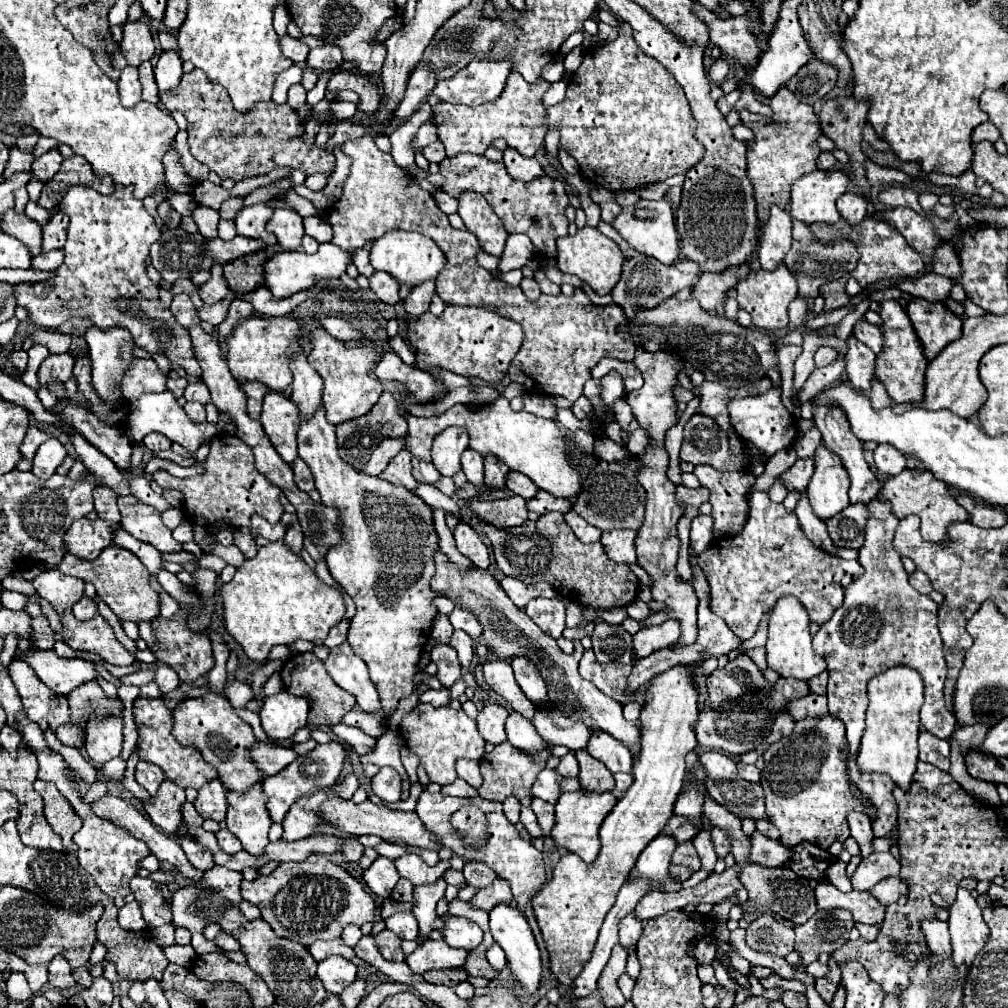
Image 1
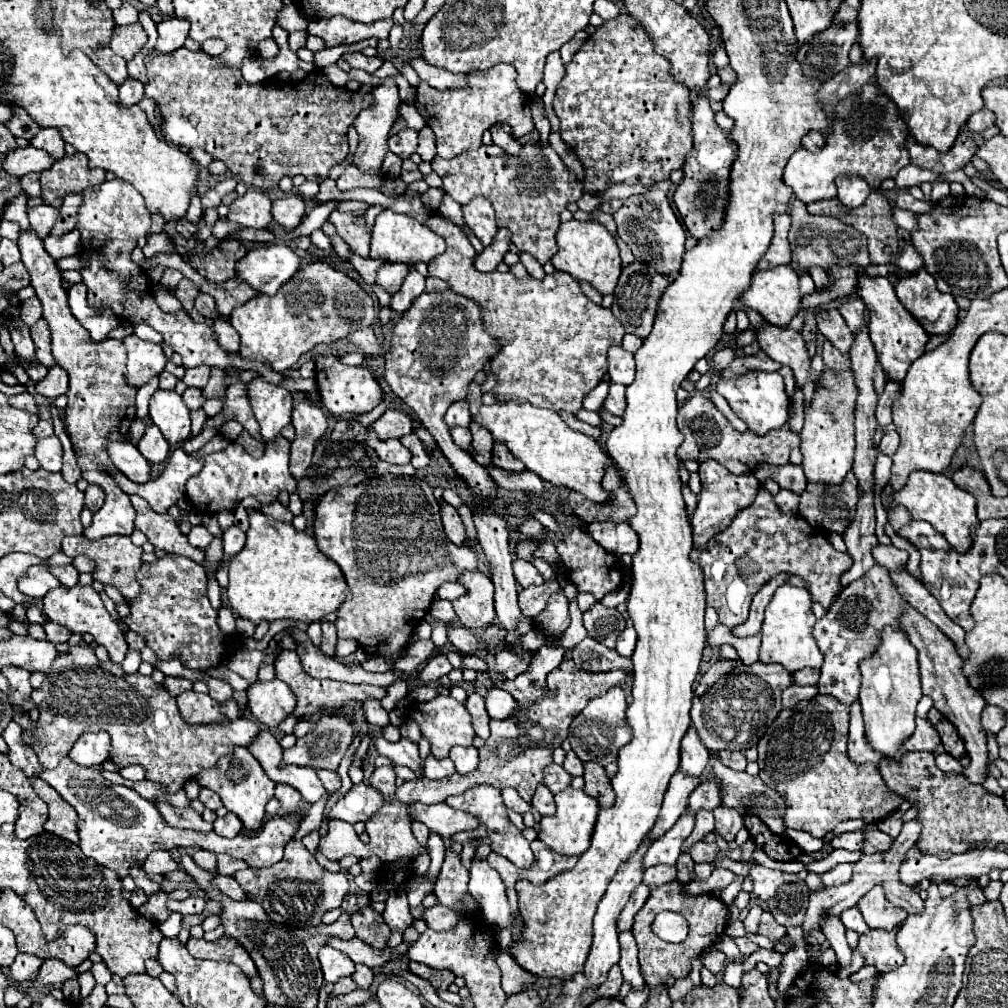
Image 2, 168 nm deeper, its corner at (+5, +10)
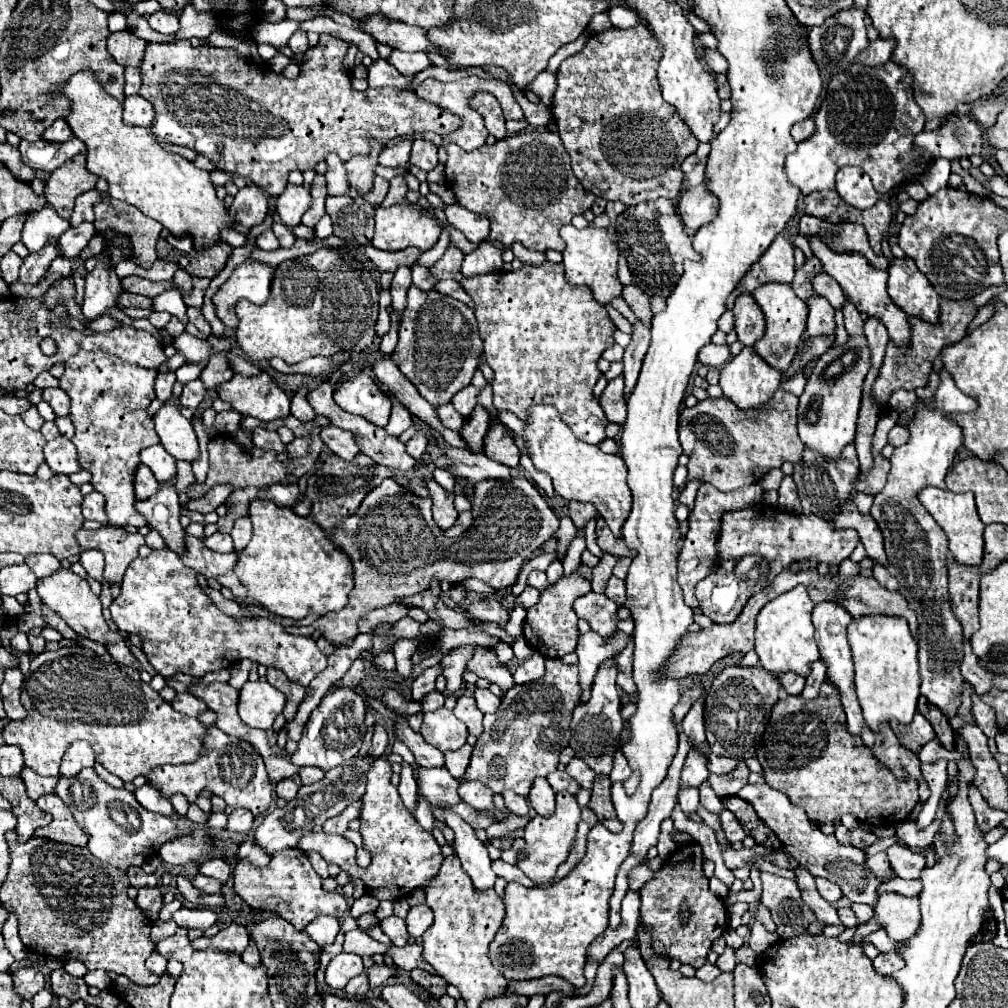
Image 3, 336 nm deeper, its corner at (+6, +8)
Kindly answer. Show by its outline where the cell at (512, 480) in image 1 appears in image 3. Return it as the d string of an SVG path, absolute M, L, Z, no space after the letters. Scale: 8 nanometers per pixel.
M491 424L487 436L485 436L485 446L483 452L491 458L497 460L509 468L519 466L519 450L513 442L513 434L503 426L503 424Z

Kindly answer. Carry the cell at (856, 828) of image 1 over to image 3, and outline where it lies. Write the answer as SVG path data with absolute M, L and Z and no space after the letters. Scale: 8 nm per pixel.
M899 844L889 846L885 852L887 852L887 856L889 856L891 868L895 870L895 874L897 874L899 878L907 878L907 880L919 878L921 870L923 870L923 866L925 866L925 856L923 856L923 854L911 852L909 848L903 848L903 846L899 846Z

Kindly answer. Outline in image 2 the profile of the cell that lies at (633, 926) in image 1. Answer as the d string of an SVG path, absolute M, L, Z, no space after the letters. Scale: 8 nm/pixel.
M632 932L620 934L620 950L622 950L622 956L620 956L618 964L622 968L624 982L628 982L632 986L632 990L640 992L644 988L644 976L642 976L642 970L638 964L638 948L636 948Z

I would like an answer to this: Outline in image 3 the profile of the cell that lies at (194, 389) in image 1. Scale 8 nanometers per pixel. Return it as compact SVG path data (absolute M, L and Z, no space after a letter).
M219 354L219 356L209 358L209 362L207 362L207 366L205 366L205 370L201 372L199 378L205 382L205 386L209 390L215 390L219 384L227 382L231 376L233 376L233 372L231 372L229 362L225 360L225 356Z

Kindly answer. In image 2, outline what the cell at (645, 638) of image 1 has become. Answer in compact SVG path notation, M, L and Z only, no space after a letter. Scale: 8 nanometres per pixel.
M626 628L616 642L616 650L620 656L632 656L634 650L634 628Z

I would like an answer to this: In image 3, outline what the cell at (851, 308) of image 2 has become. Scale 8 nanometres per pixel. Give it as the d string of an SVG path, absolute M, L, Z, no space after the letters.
M819 274L819 276L815 276L811 282L813 282L813 288L815 288L815 292L817 292L819 296L827 298L829 304L831 304L835 310L843 310L847 298L845 298L841 286L839 286L831 276Z

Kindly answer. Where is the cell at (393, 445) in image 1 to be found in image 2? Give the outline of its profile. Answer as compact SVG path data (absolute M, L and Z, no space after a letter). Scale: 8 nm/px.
M386 410L374 424L372 428L376 430L378 438L402 438L412 432L412 420L402 414L400 410Z

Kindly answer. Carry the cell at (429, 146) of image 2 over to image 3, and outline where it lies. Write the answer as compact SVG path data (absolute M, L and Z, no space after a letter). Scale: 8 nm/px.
M417 138L413 142L413 150L411 150L411 158L409 158L409 164L429 172L433 170L439 162L437 162L437 146L433 142L427 142L423 138Z

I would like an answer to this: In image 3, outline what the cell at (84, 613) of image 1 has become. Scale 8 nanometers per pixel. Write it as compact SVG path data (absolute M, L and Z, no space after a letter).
M33 554L33 556L27 556L25 564L35 572L37 578L43 578L47 574L53 574L61 568L61 562L51 556L51 554Z

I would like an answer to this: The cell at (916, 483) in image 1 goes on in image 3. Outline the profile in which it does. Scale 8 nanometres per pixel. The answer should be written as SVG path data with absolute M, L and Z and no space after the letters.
M923 488L917 494L919 502L925 506L925 510L935 518L935 522L943 528L943 532L949 538L949 550L953 552L955 560L961 564L969 564L969 566L977 566L981 564L983 558L983 530L985 524L979 520L977 516L977 508L975 508L975 496L971 492L965 494L953 494L951 490L943 490L943 488Z

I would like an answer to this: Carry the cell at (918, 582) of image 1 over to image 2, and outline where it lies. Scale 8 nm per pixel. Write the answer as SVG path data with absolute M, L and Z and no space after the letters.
M878 544L878 546L874 546L872 556L874 556L874 560L876 560L880 566L884 566L884 568L888 568L888 570L892 570L892 572L902 570L902 566L908 562L908 552L906 552L906 550L898 550L896 546Z

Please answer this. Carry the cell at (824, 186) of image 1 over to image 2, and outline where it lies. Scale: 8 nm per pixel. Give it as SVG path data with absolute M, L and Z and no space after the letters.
M870 80L858 94L842 98L836 104L830 130L824 148L818 152L800 148L790 156L784 168L784 182L804 204L836 196L834 180L838 174L860 174L872 188L880 188L886 178L896 178L898 170L910 164L910 154L906 150L910 132L906 122L896 104L878 88L876 80Z

